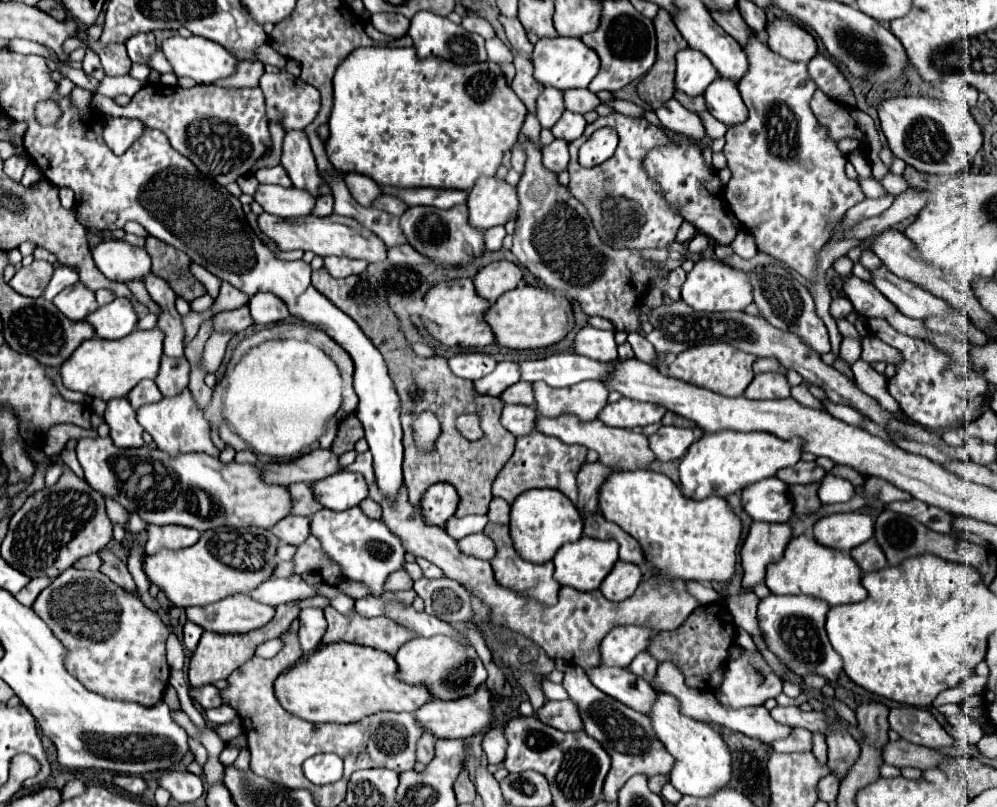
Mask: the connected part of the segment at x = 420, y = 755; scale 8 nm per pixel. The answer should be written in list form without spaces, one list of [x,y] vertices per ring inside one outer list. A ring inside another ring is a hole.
[[[423,733],[417,741],[417,761],[427,765],[435,753],[435,737],[431,733]]]

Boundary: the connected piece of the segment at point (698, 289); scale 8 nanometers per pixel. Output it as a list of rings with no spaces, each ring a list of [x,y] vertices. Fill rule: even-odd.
[[[699,259],[687,273],[687,281],[681,287],[681,299],[697,311],[743,311],[753,301],[753,291],[745,271],[733,269],[719,259]]]

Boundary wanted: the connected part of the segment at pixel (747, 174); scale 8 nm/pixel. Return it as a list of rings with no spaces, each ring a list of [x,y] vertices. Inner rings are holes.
[[[749,35],[743,51],[749,59],[749,69],[739,83],[739,91],[749,109],[749,117],[739,125],[731,125],[725,135],[727,143],[723,153],[727,157],[727,167],[731,169],[725,199],[741,225],[755,237],[755,243],[761,251],[781,259],[801,277],[813,281],[817,271],[817,253],[829,241],[833,223],[839,221],[847,209],[861,203],[865,195],[859,187],[859,181],[845,175],[847,155],[839,151],[837,141],[833,141],[829,131],[819,125],[809,107],[817,85],[809,77],[807,65],[773,53],[757,35]]]

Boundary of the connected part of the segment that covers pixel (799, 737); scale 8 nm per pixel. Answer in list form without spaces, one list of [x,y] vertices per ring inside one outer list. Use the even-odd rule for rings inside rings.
[[[793,729],[793,733],[783,739],[783,741],[775,741],[773,749],[777,753],[795,753],[795,751],[811,751],[813,741],[811,741],[813,733],[805,731],[805,729]]]

